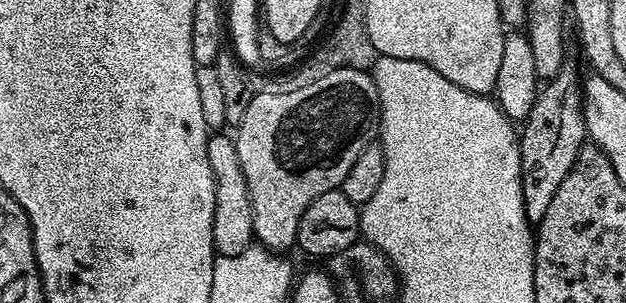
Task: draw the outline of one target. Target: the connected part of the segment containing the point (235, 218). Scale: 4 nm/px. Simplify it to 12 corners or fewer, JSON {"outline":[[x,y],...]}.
{"outline":[[227,132],[209,136],[214,248],[242,255],[254,241],[252,200]]}

